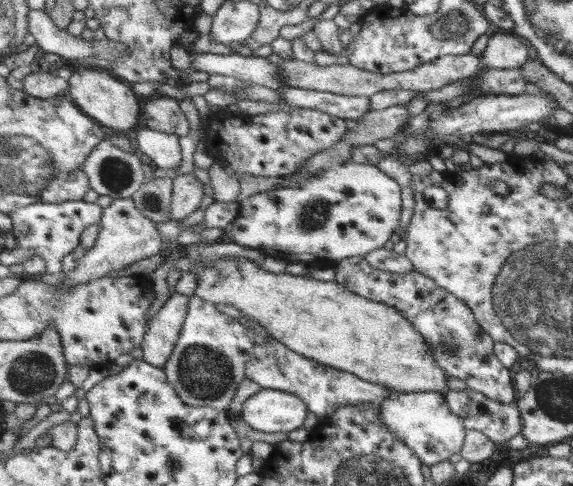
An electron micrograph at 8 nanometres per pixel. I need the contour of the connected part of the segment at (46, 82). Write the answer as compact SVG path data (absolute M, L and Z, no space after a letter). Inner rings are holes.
M34 67L23 82L23 90L36 98L52 99L63 96L64 92L70 90L70 80L54 73L54 69L50 72L42 72Z

